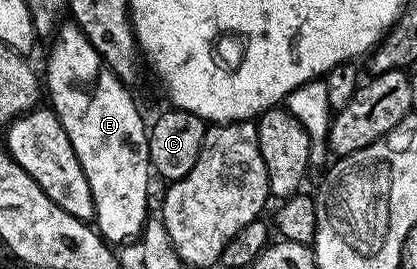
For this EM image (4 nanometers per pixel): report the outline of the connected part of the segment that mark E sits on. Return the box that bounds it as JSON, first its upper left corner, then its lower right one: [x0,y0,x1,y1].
[42,22,148,245]

